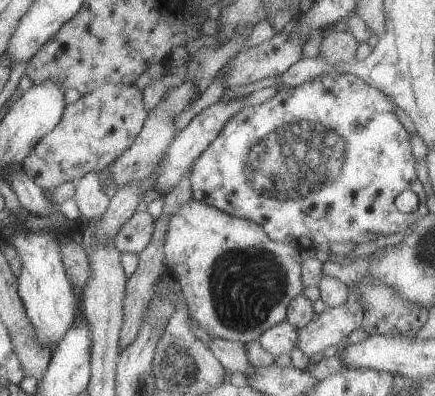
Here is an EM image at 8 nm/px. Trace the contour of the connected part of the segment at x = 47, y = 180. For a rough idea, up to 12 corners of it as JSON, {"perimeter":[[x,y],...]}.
{"perimeter":[[136,85],[66,104],[23,160],[45,192],[101,173],[141,134]]}

